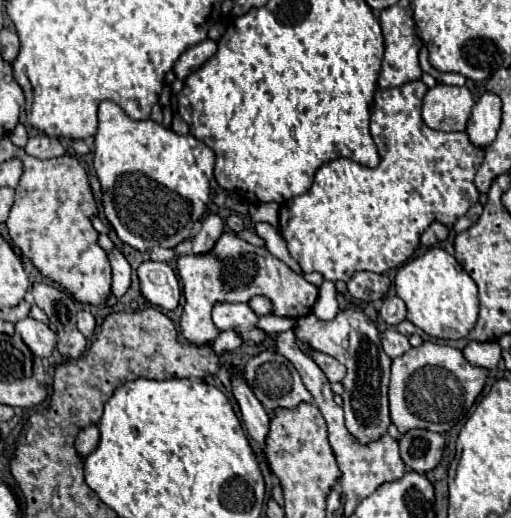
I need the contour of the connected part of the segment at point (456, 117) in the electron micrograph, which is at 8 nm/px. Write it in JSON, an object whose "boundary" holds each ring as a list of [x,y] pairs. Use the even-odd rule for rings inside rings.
{"boundary":[[[437,84],[423,98],[423,120],[433,130],[463,132],[473,104],[473,96],[465,86]]]}

